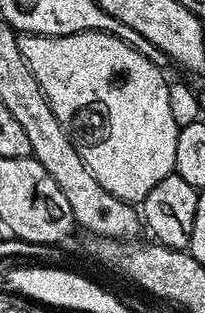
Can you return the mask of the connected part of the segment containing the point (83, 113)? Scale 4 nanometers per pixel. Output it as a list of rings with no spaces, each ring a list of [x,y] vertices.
[[[100,31],[55,38],[22,34],[18,42],[24,60],[35,74],[52,112],[56,112],[56,120],[60,120],[64,132],[72,140],[75,152],[109,194],[138,204],[148,196],[148,192],[152,192],[152,188],[156,188],[156,184],[160,184],[160,180],[174,173],[180,128],[176,120],[172,120],[168,105],[170,82],[162,75],[163,71],[140,51],[134,50],[124,40]]]

